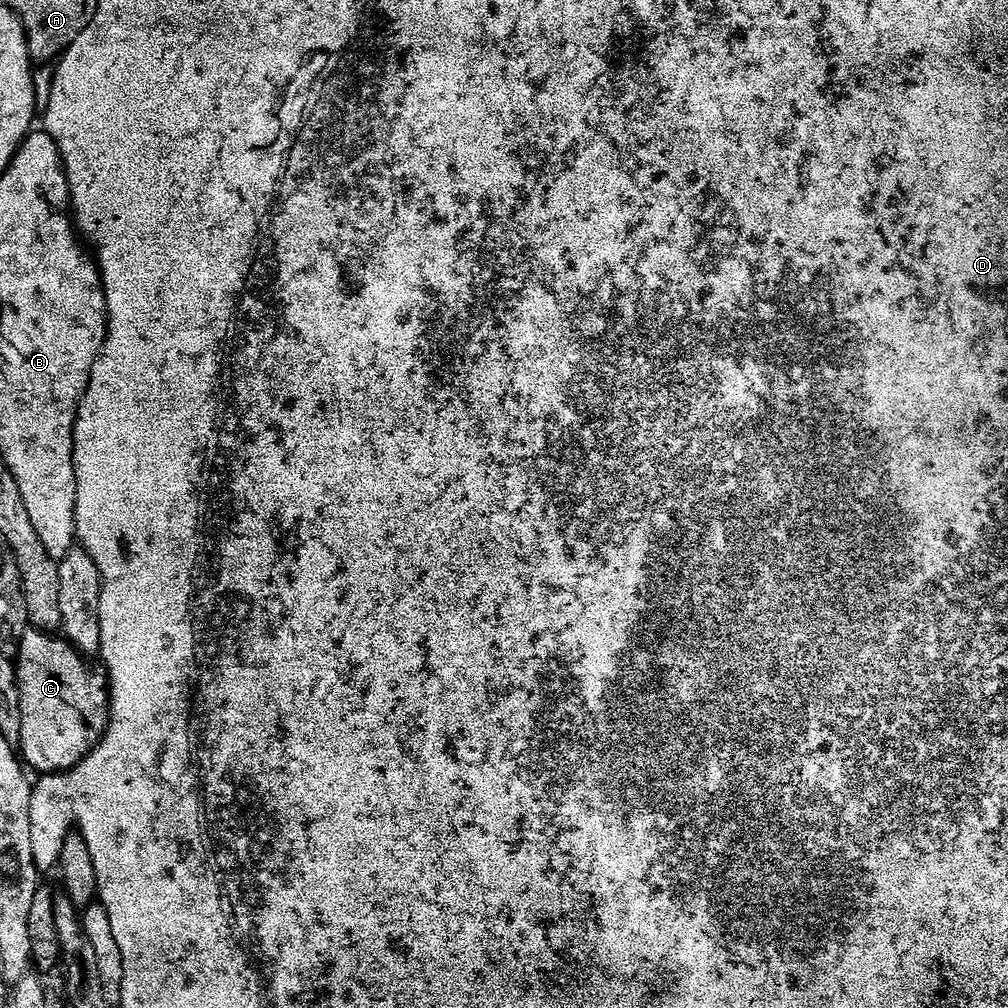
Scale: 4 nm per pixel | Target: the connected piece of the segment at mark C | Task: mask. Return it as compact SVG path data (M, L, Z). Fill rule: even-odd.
M29 630L21 638L16 666L22 690L22 738L18 748L23 763L31 771L33 768L36 772L44 772L40 774L64 774L75 769L108 731L110 696L105 691L105 681L96 680L95 674L88 669L88 664L89 661L59 635Z

